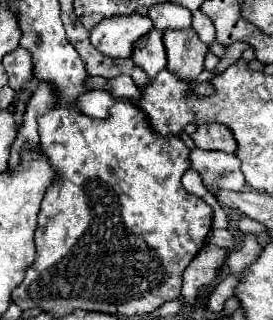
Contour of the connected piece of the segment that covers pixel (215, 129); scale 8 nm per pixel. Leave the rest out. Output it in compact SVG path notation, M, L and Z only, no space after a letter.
M203 124L195 130L191 136L195 146L201 150L221 150L221 152L235 152L235 138L231 132L225 130L225 126L219 124Z

